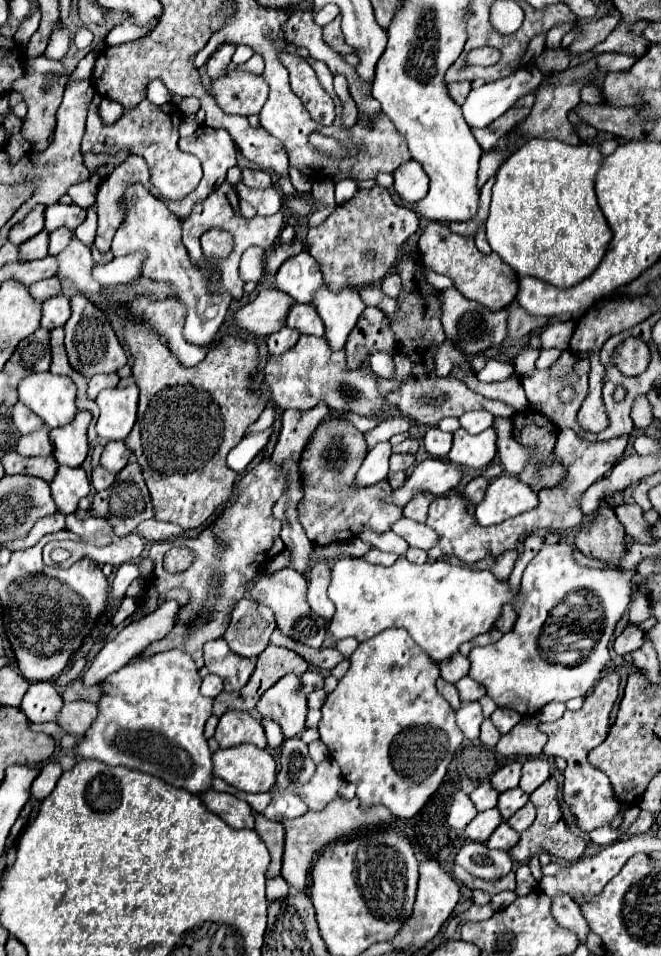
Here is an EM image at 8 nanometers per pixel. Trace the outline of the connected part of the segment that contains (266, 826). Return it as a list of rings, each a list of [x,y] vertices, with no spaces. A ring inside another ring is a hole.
[[[254,811],[254,819],[256,819],[256,825],[254,825],[254,831],[260,835],[260,839],[266,843],[268,851],[270,851],[270,865],[268,865],[268,871],[266,871],[266,877],[272,879],[276,875],[280,875],[280,869],[282,869],[282,853],[284,853],[284,827],[280,823],[272,823],[270,819],[264,819],[262,813],[256,813]]]

